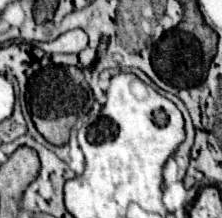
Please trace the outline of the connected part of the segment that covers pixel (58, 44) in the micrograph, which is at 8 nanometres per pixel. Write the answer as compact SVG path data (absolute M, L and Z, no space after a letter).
M70 30L52 42L38 42L38 46L50 54L54 54L54 52L78 54L80 50L86 48L86 44L88 44L88 36L84 34L84 30Z

